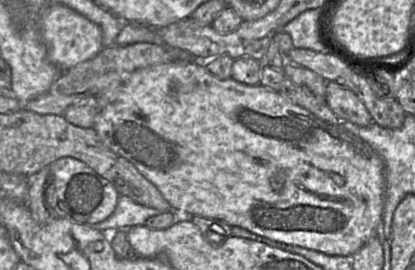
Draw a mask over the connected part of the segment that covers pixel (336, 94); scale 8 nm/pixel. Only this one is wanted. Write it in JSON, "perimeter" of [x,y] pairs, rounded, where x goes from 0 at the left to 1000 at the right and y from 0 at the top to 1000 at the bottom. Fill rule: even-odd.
{"perimeter":[[[788,304],[783,370],[798,411],[822,444],[870,470],[899,452],[889,411],[860,352],[807,304]]]}

